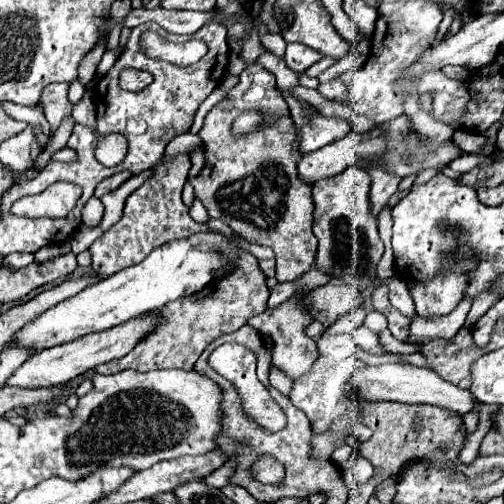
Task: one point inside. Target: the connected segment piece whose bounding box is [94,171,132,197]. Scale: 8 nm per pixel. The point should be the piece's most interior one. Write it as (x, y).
(115, 181)

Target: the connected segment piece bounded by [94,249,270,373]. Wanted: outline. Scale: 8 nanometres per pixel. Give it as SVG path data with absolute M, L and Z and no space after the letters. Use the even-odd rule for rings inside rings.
M244 249L244 255L236 259L236 271L226 275L224 279L216 279L216 283L208 283L204 291L190 295L188 299L178 299L176 303L168 303L168 307L160 307L150 311L150 315L160 315L158 325L150 335L146 335L128 355L108 361L96 367L96 373L118 373L126 369L136 371L152 371L157 369L192 370L192 365L200 357L206 345L210 345L216 337L224 333L232 333L238 327L246 325L246 321L254 315L260 315L267 308L268 287L266 277L258 269L258 259Z

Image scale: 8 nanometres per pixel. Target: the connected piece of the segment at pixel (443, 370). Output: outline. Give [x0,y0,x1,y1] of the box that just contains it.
[426,331,482,389]

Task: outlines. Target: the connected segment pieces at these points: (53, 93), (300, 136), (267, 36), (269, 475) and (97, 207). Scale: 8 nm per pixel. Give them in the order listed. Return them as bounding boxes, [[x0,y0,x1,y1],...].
[[40,83,72,131],[296,115,350,155],[260,25,286,59],[252,455,284,483],[82,199,104,227]]

